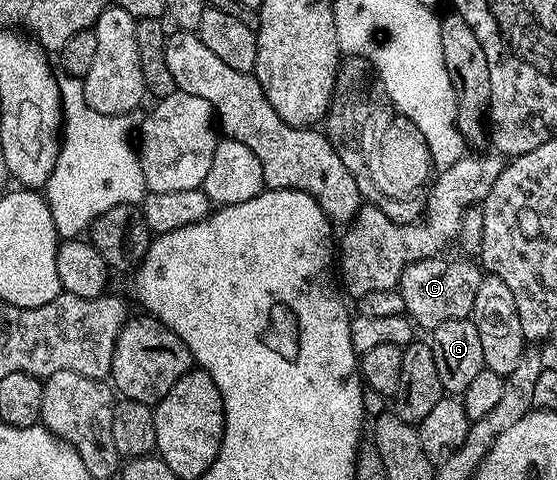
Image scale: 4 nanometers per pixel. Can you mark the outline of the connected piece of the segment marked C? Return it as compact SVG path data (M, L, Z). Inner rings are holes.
M437 255L413 262L405 266L399 279L397 291L405 298L406 315L420 329L433 330L441 326L441 322L468 319L473 310L473 298L477 298L477 286L481 286L484 278L480 265L470 259L443 259L442 255Z

